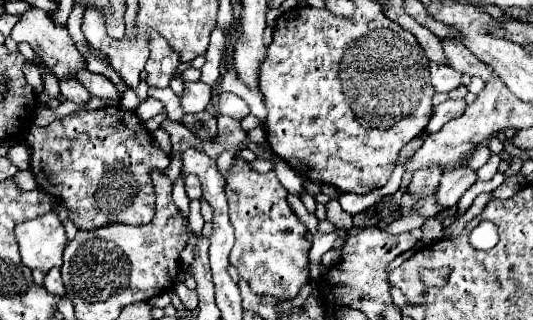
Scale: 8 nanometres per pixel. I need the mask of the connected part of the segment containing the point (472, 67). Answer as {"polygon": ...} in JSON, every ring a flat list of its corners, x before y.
{"polygon":[[442,40,442,48,444,48,444,54,446,54,446,60,448,60,448,66,462,72,462,74,468,74,468,76,480,76,484,82,488,82,492,76,496,76,496,72,480,62,466,46,462,46,460,42,456,40]]}

